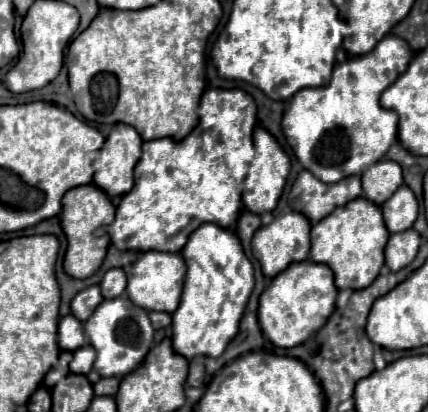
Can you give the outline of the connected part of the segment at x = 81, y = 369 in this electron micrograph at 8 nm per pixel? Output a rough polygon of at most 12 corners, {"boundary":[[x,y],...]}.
{"boundary":[[82,346],[74,352],[70,370],[88,374],[96,352],[92,346]]}

